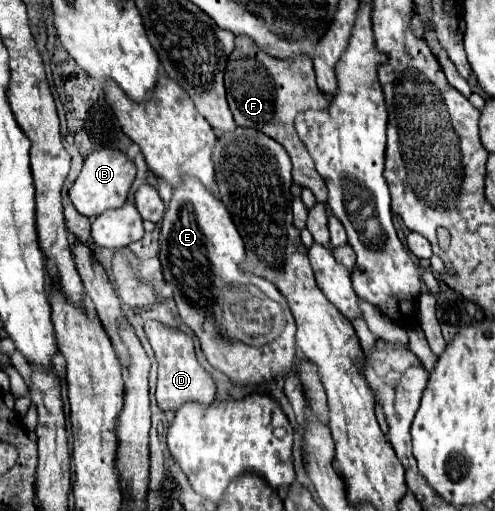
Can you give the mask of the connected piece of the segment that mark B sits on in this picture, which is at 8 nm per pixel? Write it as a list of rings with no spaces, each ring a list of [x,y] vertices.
[[[101,148],[97,152],[91,152],[85,158],[83,170],[81,170],[79,178],[75,180],[75,184],[71,186],[69,196],[79,214],[87,216],[89,220],[95,220],[99,214],[103,214],[107,210],[117,210],[125,204],[127,192],[129,192],[133,180],[135,180],[135,164],[125,154],[121,154],[113,148]]]

